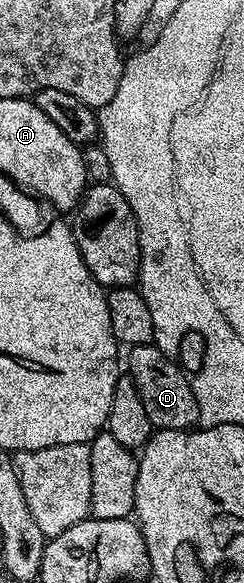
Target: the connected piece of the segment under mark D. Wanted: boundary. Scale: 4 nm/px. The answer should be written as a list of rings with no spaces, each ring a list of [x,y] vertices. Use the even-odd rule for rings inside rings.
[[[153,343],[131,347],[125,352],[124,367],[128,378],[136,385],[144,413],[148,413],[150,426],[164,431],[188,431],[198,423],[198,406],[191,376],[166,356]]]

